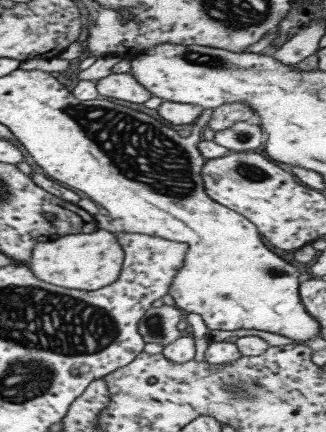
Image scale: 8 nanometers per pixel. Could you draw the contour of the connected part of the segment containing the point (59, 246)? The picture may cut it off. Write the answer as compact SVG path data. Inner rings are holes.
M105 229L94 233L67 235L57 241L39 243L35 245L31 255L33 257L31 257L29 269L41 281L47 281L59 287L67 287L67 289L83 289L83 291L101 289L115 283L126 256L116 235Z

